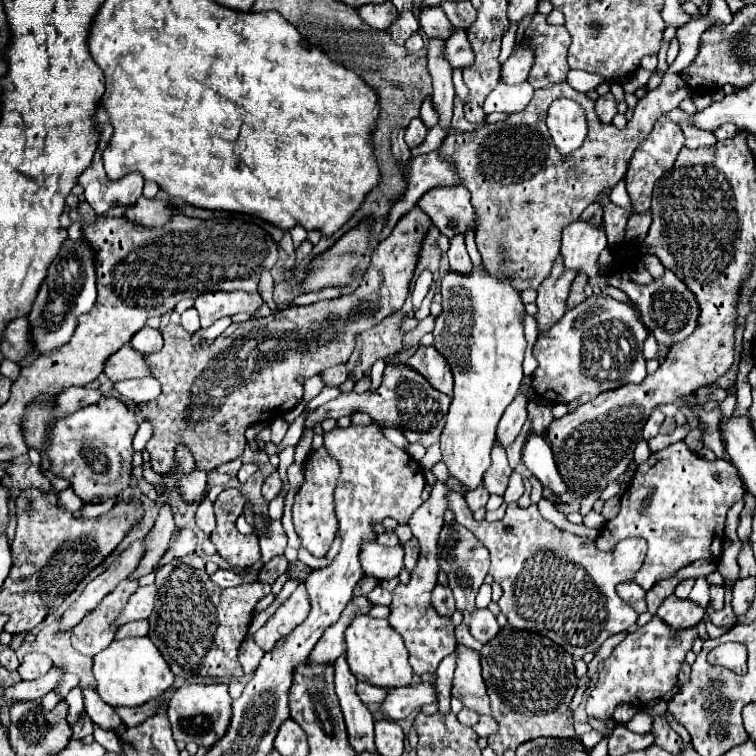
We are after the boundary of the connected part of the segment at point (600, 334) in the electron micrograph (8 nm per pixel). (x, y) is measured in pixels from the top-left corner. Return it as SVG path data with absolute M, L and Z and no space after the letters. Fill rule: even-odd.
M586 299L546 333L534 345L538 369L532 385L540 399L546 403L570 403L572 399L588 393L600 395L608 389L618 389L626 383L642 383L646 377L646 361L642 357L642 343L648 331L638 321L634 309L616 299ZM612 321L626 325L626 331L612 331Z

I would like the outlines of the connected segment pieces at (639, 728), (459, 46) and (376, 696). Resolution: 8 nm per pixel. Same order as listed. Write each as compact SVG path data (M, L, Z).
M638 712L628 723L624 726L637 734L645 734L651 731L653 720L650 715L645 712Z
M456 27L454 33L444 39L442 55L446 55L446 61L450 61L452 69L468 69L470 65L474 65L474 53L470 49L466 29Z
M358 683L356 693L362 699L362 703L366 703L366 705L374 705L374 703L380 705L382 703L382 697L386 697L388 689L378 689L378 687L368 685L368 683Z

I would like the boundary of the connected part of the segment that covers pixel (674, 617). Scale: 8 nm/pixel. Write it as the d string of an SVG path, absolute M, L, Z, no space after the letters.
M676 595L666 597L662 601L662 607L666 609L666 613L658 613L658 617L662 617L662 621L666 621L672 629L694 627L704 617L704 609L698 603L690 599L680 599Z

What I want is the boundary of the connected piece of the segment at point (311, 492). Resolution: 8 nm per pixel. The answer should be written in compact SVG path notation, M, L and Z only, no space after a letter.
M322 445L320 449L312 451L310 457L304 463L304 483L298 489L292 505L292 521L294 529L302 541L302 547L306 547L314 557L324 557L338 533L338 521L334 513L334 489L336 489L336 479L338 479L338 461L334 461L328 453L326 447Z

